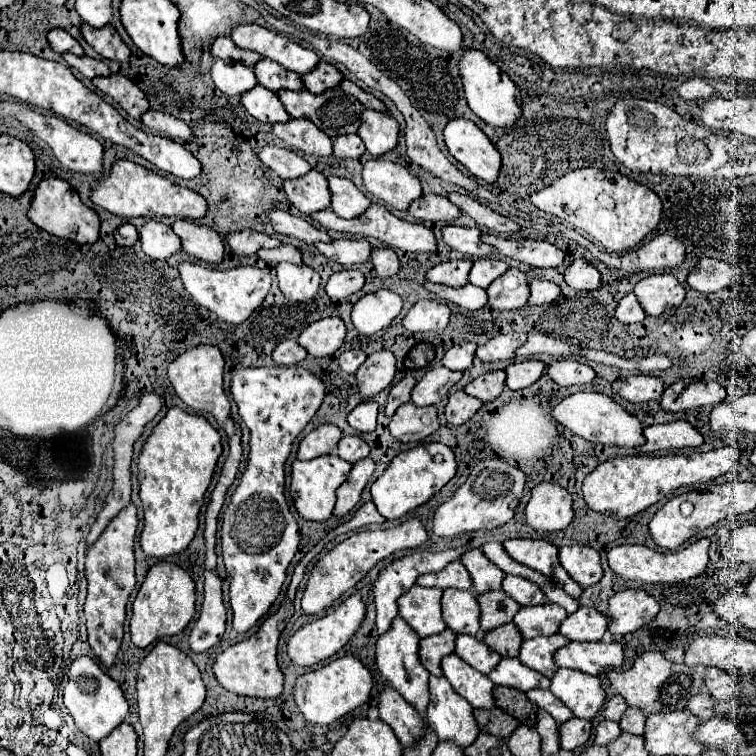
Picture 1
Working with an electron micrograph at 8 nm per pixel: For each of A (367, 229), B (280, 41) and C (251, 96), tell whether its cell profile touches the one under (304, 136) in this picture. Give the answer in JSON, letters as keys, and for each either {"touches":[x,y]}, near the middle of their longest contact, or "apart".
{"A":"apart","B":"apart","C":{"touches":[280,122]}}

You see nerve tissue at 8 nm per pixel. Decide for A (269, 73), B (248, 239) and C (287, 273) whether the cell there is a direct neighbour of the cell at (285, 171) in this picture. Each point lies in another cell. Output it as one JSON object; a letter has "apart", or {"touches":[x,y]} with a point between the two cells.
{"A":"apart","B":"apart","C":"apart"}

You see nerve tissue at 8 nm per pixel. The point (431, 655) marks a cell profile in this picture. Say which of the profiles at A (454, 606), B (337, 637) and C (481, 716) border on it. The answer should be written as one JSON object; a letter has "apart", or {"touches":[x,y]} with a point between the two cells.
{"A":{"touches":[452,630]},"B":"apart","C":"apart"}

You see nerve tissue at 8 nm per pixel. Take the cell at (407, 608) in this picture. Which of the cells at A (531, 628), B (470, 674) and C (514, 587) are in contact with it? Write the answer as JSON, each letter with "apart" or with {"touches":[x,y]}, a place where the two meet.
{"A":"apart","B":"apart","C":"apart"}

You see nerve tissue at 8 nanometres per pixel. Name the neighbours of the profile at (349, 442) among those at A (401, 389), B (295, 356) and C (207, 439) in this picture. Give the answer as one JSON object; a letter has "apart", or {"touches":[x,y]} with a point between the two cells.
{"A":"apart","B":"apart","C":"apart"}

